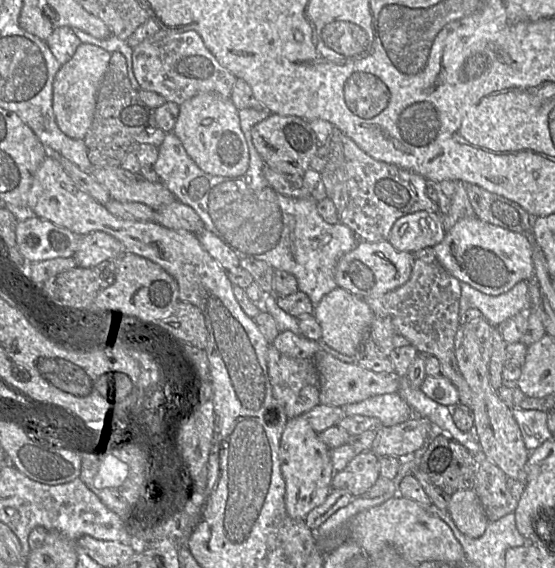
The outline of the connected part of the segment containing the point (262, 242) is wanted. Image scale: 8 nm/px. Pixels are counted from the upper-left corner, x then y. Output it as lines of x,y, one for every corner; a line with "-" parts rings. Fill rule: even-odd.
168,132
161,145
158,147
159,155
155,163
155,171
159,177
159,181
166,186
166,188
176,197
176,200
191,207
202,220
204,227
216,235
239,259
252,258
261,260
272,266
274,269
287,271
295,276
298,283
298,289
305,292
311,300
314,307
319,301
330,291
337,287
335,281
335,269
340,258
350,250
352,250
356,244
360,241
356,234
343,223
329,224
323,220
318,214
316,209
317,201
312,198
291,198
280,194
278,191
273,189
265,180
263,176
263,168
265,163
261,158
260,154
253,147
253,145
247,145
249,150
249,167
246,173
239,177
222,177
213,176
202,171
198,165
189,157
186,150
184,149
181,141
173,132

